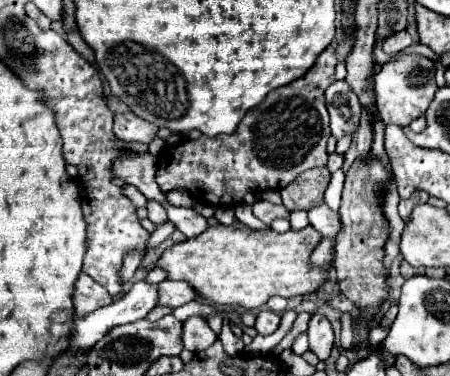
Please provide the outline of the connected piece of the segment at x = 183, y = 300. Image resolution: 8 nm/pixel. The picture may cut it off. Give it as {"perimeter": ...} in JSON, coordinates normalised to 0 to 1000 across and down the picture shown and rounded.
{"perimeter":[[[362,745],[353,755],[353,793],[349,793],[349,814],[376,814],[376,819],[393,819],[407,814],[424,798],[438,793],[438,777],[416,755],[416,750],[380,750],[380,745]]]}

